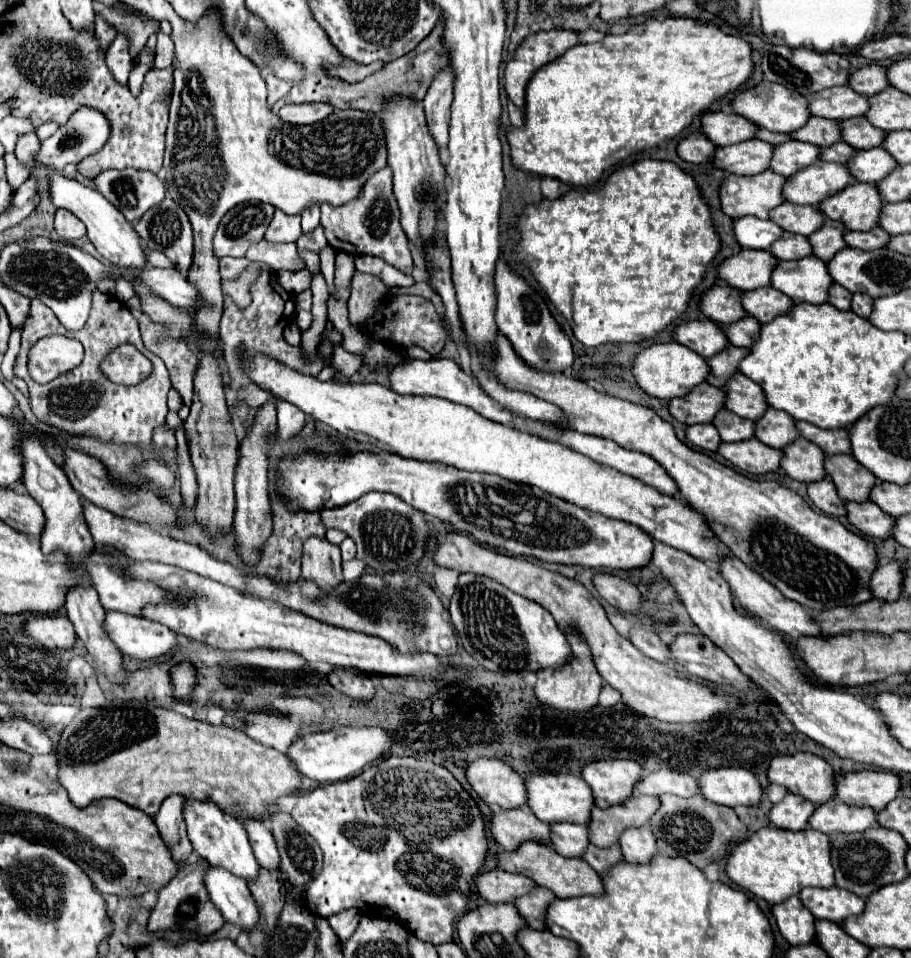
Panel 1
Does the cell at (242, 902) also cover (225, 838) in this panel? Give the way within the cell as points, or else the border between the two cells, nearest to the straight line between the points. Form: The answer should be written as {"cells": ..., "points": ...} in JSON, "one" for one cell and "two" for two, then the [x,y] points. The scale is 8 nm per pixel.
{"cells":"two","points":[[208,864],[213,864],[214,866],[225,868],[228,872],[232,872],[234,876],[239,876],[240,878],[243,878],[247,881]]}

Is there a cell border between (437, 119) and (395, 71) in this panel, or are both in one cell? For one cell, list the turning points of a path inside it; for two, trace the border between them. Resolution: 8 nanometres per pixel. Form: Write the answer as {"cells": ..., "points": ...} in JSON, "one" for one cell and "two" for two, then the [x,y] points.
{"cells":"two","points":[[420,102],[428,93],[428,88],[430,87],[430,84],[432,83],[432,80],[434,79],[436,72],[448,66]]}

